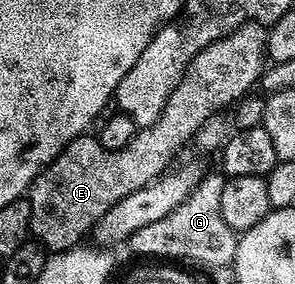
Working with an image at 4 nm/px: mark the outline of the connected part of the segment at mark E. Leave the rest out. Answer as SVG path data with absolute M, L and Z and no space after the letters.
M247 20L233 29L225 37L219 37L211 42L205 49L192 54L192 58L185 67L185 73L181 81L171 91L167 98L163 111L155 123L138 128L135 139L127 143L127 147L108 149L101 145L96 136L82 135L74 139L61 154L52 161L48 167L33 180L27 190L27 196L31 203L30 234L35 238L36 244L54 253L63 252L73 246L80 246L83 239L81 236L88 234L97 220L119 199L127 199L131 191L139 191L147 187L151 182L162 176L168 170L173 156L184 147L188 141L192 142L203 126L210 124L211 119L220 109L232 106L250 92L249 89L256 81L262 80L267 69L267 54L265 52L266 26L259 22Z

